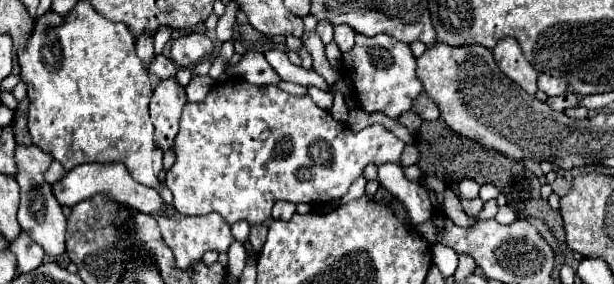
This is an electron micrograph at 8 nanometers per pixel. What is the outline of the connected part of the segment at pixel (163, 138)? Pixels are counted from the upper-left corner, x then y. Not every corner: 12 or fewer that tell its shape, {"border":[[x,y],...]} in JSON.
{"border":[[164,79],[154,89],[154,141],[168,151],[178,133],[184,87]]}

